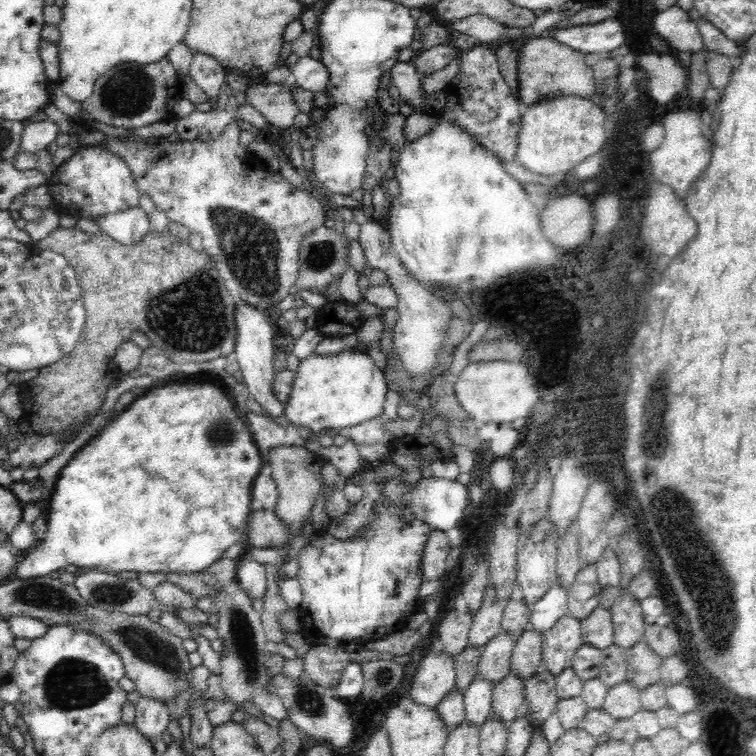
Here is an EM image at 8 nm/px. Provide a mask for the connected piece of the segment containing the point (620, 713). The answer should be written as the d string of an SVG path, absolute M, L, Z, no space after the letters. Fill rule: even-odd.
M624 681L608 689L601 709L616 720L631 719L635 712L642 709L641 690L630 681Z

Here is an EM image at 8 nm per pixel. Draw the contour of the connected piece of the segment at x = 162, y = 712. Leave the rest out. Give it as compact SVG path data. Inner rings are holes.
M140 697L135 705L135 726L144 736L154 741L167 730L170 721L170 706L160 699Z

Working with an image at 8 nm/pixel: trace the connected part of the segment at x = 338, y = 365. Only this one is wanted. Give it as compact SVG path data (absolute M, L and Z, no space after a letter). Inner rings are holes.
M342 350L338 354L308 355L295 370L288 402L284 403L284 422L302 425L315 433L338 431L372 420L383 412L389 392L384 372L362 350Z

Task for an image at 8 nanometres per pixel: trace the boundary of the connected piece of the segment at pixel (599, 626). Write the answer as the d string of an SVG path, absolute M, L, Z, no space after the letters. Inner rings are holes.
M598 606L585 620L581 621L583 642L597 649L607 649L614 644L614 624L611 611Z

